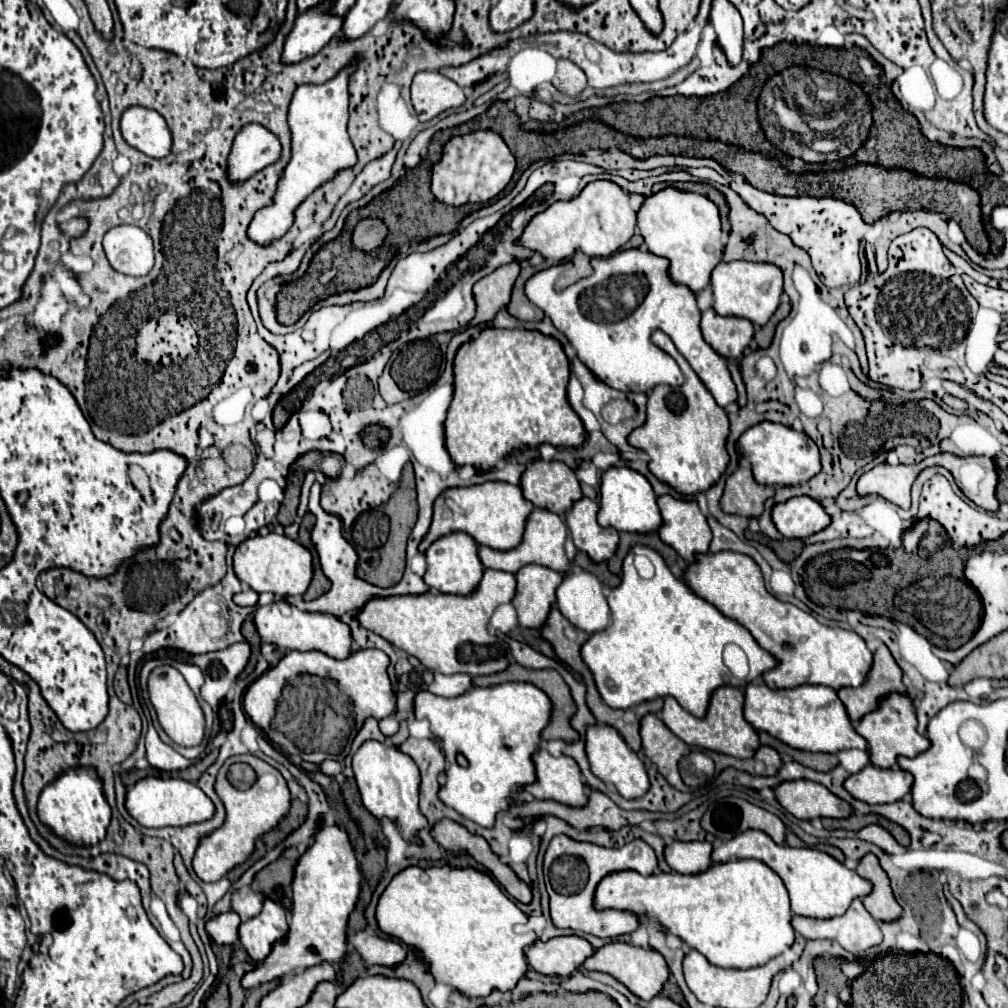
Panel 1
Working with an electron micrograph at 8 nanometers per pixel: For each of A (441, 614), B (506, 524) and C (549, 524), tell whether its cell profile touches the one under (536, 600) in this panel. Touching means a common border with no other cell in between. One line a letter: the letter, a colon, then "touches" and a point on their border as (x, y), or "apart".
A: touches (515, 588)
B: apart
C: touches (540, 565)

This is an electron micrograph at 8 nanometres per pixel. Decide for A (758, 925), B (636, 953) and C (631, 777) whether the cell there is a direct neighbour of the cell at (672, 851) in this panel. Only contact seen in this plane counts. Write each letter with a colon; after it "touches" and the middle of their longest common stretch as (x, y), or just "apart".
A: touches (691, 873)
B: apart
C: apart

